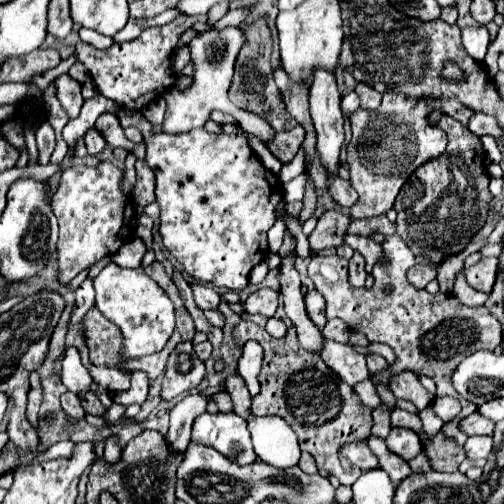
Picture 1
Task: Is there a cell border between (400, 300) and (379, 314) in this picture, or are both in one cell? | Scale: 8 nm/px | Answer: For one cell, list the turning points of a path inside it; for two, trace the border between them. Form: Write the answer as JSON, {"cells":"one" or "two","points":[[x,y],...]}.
{"cells":"one","points":[[393,305]]}

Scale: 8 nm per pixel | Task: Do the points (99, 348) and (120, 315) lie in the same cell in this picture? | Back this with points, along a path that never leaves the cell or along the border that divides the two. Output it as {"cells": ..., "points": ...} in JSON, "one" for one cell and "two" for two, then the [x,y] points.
{"cells":"two","points":[[95,307],[100,310],[101,315],[105,316],[105,319],[108,319],[120,329],[122,337],[121,362]]}

